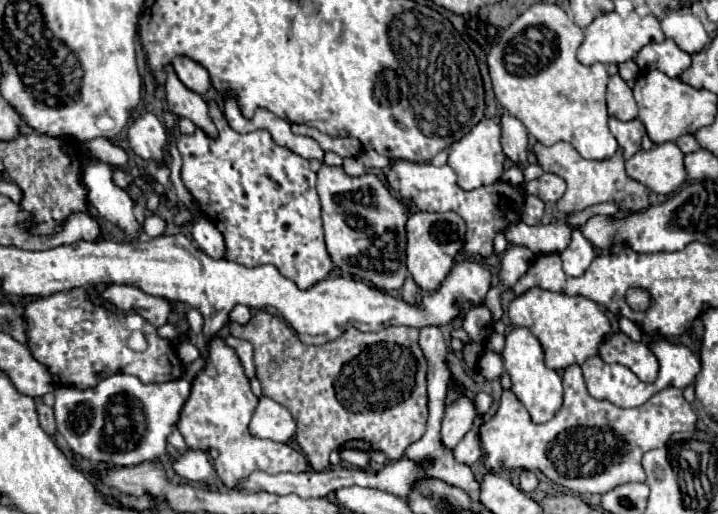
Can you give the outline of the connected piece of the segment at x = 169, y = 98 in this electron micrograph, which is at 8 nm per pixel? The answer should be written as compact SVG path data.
M168 66L166 68L166 74L168 74L168 78L166 78L166 102L168 102L170 112L176 114L176 116L180 116L180 118L192 120L210 138L216 138L218 136L218 130L216 130L216 126L214 126L214 122L212 122L212 118L208 114L206 100L200 94L188 90L178 80L174 68Z

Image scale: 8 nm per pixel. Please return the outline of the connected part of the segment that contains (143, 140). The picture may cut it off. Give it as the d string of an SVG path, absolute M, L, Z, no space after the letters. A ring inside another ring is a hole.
M154 114L140 116L128 130L130 148L144 160L164 162L166 156L166 128Z

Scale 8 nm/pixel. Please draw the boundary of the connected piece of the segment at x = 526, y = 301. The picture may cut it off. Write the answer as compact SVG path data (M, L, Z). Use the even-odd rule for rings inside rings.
M530 288L528 292L512 300L508 310L510 310L510 320L514 326L526 326L540 340L544 354L546 354L546 366L552 370L562 370L570 364L582 364L586 358L596 356L598 344L604 340L604 336L610 334L610 322L606 314L598 308L596 302L584 296L566 296L566 294L556 294L556 292L542 290L542 288Z

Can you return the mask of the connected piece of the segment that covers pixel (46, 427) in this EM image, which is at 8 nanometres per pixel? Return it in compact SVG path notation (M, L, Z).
M40 398L36 400L36 408L38 408L38 416L40 416L40 426L48 436L56 434L56 422L54 422L54 410L50 406L46 406Z

